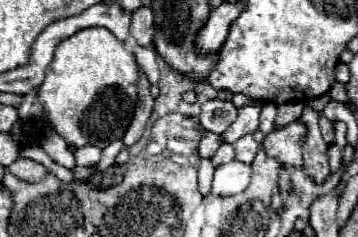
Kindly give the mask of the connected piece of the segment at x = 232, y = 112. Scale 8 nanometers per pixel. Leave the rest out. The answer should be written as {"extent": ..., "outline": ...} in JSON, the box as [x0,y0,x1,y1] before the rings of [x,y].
{"extent":[200,100,238,134],"outline":[[[208,100],[202,104],[200,110],[200,124],[204,130],[214,132],[214,134],[222,134],[238,116],[236,106],[228,100]]]}

